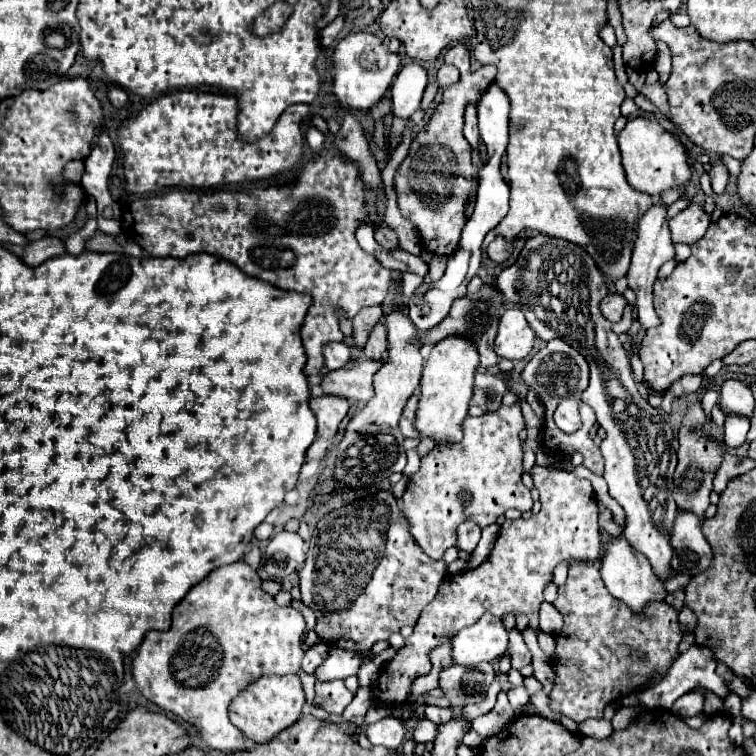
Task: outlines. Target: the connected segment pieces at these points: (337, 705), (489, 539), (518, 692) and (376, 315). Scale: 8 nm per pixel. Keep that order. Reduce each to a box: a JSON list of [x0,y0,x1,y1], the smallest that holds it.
[[313,681,353,715],[467,525,499,569],[507,687,529,707],[353,307,383,349]]

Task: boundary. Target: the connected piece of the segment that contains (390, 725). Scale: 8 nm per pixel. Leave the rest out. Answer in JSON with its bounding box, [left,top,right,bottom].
[363,717,405,749]

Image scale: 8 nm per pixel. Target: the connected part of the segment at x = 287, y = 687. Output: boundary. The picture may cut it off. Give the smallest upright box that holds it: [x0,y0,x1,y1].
[231,675,305,743]

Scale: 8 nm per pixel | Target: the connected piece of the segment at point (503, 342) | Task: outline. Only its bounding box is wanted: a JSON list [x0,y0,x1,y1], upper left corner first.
[495,309,535,361]

